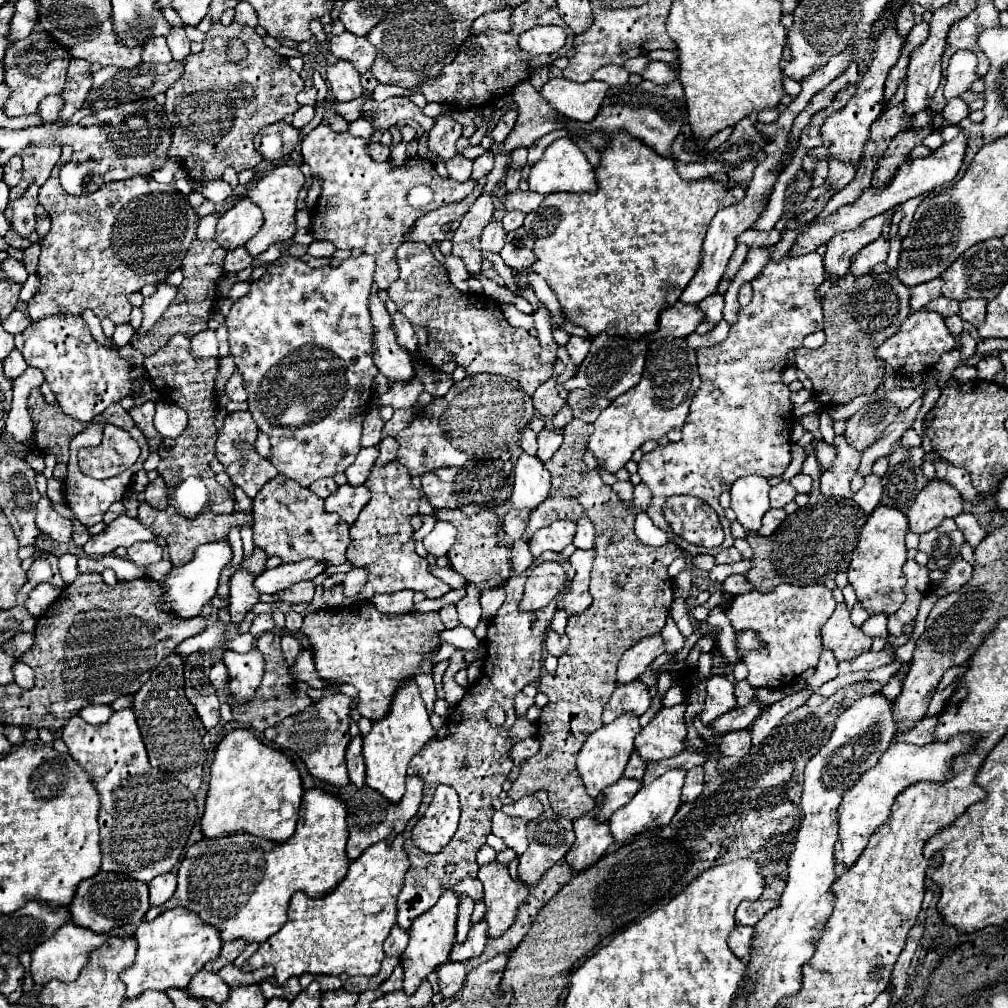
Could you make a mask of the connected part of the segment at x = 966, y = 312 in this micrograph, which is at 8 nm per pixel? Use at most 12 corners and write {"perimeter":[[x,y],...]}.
{"perimeter":[[963,300],[959,316],[979,328],[987,300]]}

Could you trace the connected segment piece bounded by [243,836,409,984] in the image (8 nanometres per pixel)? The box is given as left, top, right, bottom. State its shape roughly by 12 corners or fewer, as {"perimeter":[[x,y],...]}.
{"perimeter":[[403,838],[351,862],[245,962],[279,984],[305,972],[375,976],[397,920]]}

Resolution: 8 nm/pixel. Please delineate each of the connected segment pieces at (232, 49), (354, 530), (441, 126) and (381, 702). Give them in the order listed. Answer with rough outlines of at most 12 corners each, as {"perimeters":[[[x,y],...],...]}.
{"perimeters":[[[231,40],[227,54],[231,60],[243,60],[247,48],[241,40]],[[399,462],[373,466],[347,560],[359,598],[449,586],[415,552],[421,494]],[[449,114],[435,120],[429,150],[445,160],[457,156],[461,128]],[[367,602],[311,612],[319,676],[387,716],[395,688],[439,650],[437,612]]]}

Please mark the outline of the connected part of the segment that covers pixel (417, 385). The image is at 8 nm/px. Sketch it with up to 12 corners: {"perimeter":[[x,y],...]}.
{"perimeter":[[419,378],[395,382],[379,400],[383,406],[411,408],[421,392]]}

